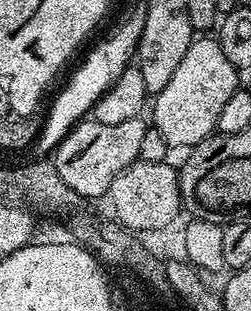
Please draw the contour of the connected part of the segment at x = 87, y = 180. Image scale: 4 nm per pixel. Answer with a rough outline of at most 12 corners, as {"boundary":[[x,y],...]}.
{"boundary":[[143,119],[80,120],[54,151],[62,181],[103,197],[140,159]]}

